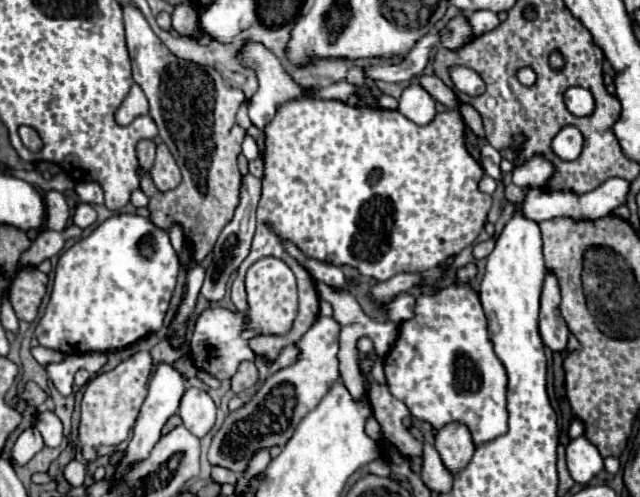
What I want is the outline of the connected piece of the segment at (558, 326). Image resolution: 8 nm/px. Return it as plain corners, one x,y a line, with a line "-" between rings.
546,271
540,299
540,335
542,341
556,353
566,353
568,327
560,313
560,285
552,271

